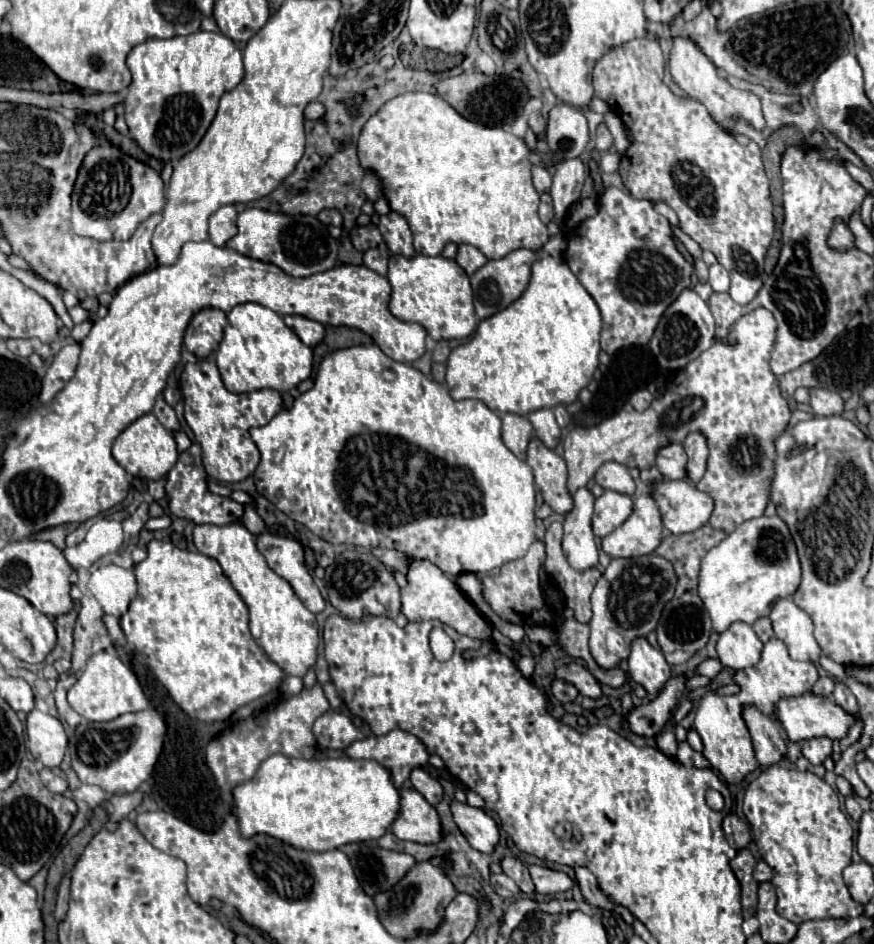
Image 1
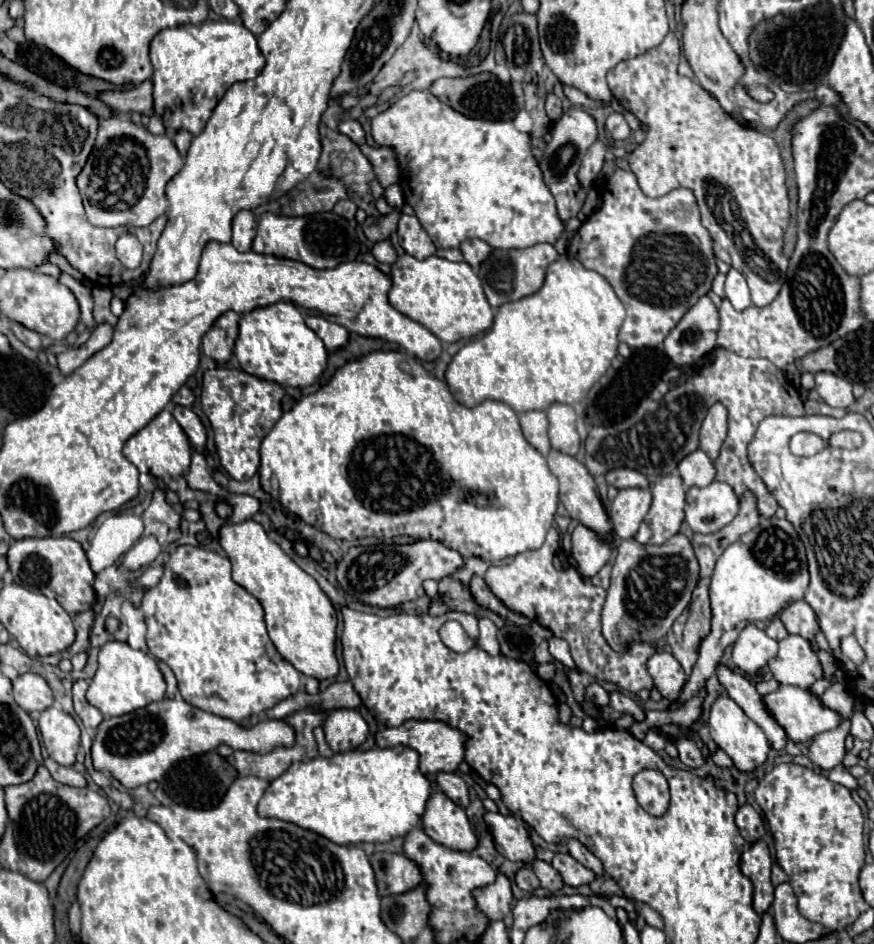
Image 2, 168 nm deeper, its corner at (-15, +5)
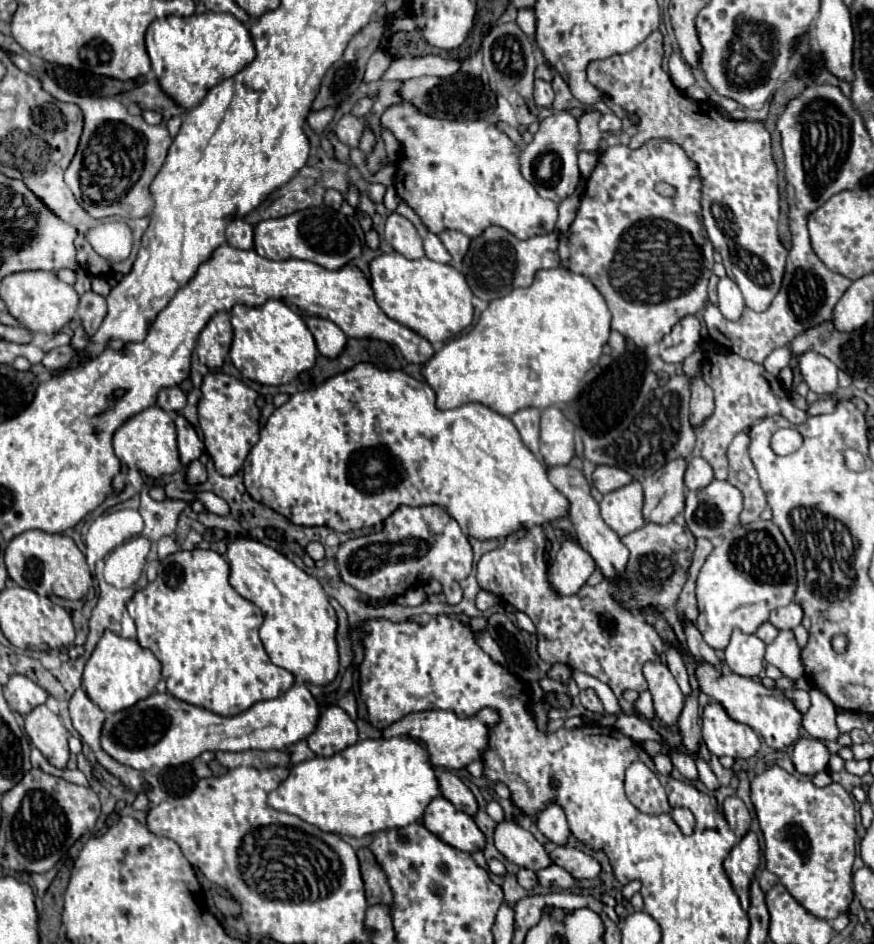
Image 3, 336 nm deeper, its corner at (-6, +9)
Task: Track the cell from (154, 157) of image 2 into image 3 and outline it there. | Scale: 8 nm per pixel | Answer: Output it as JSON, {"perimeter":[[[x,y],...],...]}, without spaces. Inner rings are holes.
{"perimeter":[[[75,97],[75,103],[81,107],[85,115],[85,127],[81,135],[79,149],[65,171],[65,183],[73,191],[77,203],[95,219],[119,215],[129,219],[139,219],[151,215],[153,197],[149,193],[149,185],[163,167],[167,159],[167,149],[173,139],[165,125],[149,125],[141,115],[129,115],[119,97]]]}

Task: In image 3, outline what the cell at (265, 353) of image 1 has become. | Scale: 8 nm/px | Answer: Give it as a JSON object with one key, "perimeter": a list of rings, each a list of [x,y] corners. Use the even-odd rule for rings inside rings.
{"perimeter":[[[269,299],[261,307],[235,305],[231,311],[233,345],[229,357],[243,377],[261,385],[283,385],[295,381],[305,367],[313,367],[317,359],[315,341],[305,321],[283,301]]]}

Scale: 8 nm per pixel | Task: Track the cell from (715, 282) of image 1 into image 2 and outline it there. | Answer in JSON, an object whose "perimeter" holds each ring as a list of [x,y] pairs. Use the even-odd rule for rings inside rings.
{"perimeter":[[[730,269],[730,273],[726,275],[726,299],[732,303],[736,311],[744,311],[746,307],[752,305],[744,275],[738,273],[736,269]]]}

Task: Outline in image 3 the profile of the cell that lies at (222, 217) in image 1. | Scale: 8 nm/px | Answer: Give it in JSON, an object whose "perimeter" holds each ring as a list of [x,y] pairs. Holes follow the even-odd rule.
{"perimeter":[[[233,219],[227,227],[227,243],[235,249],[253,249],[253,227],[243,219]]]}

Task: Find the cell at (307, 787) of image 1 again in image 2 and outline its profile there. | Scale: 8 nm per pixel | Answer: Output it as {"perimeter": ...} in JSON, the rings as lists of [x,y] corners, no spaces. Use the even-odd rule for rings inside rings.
{"perimeter":[[[396,745],[390,749],[368,749],[336,753],[332,757],[316,757],[306,763],[296,763],[288,773],[270,783],[268,791],[260,799],[260,815],[282,821],[292,821],[304,829],[312,829],[330,841],[340,845],[358,843],[384,843],[394,837],[402,837],[420,825],[426,801],[432,793],[432,783],[418,769],[418,751]]]}

